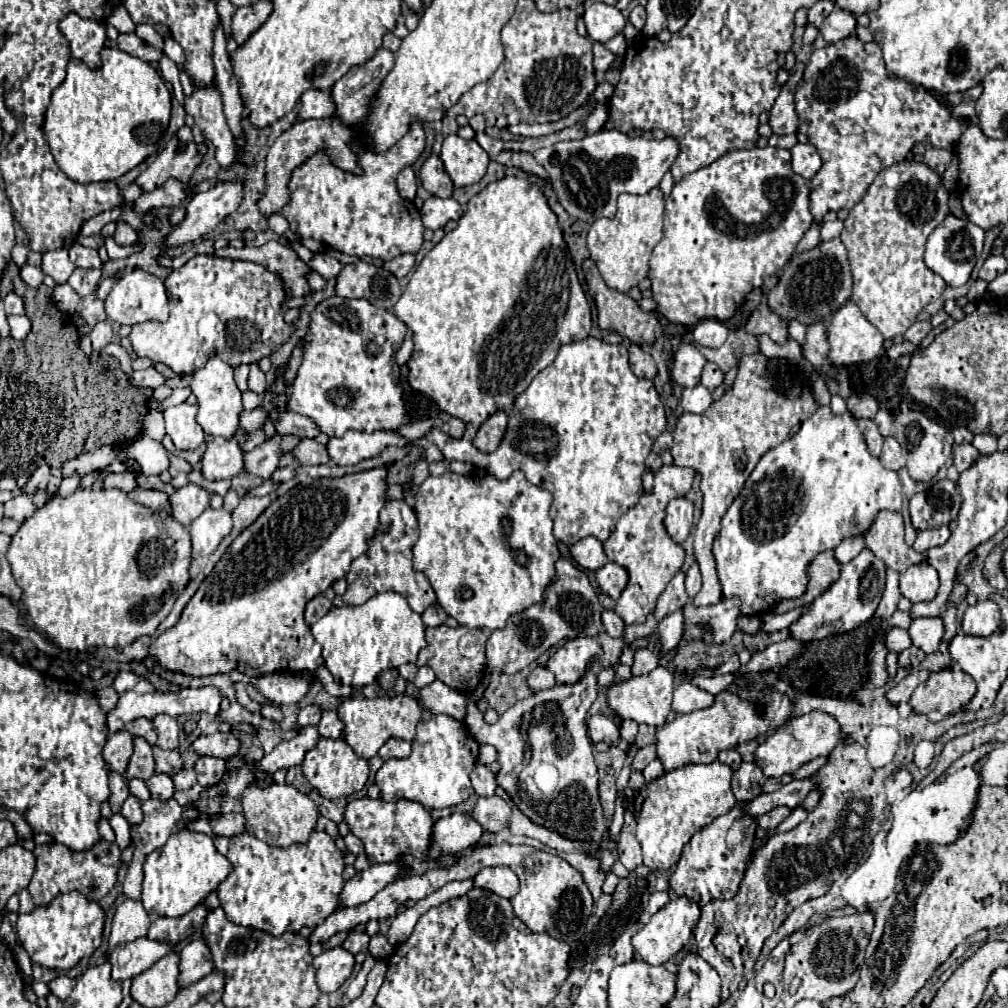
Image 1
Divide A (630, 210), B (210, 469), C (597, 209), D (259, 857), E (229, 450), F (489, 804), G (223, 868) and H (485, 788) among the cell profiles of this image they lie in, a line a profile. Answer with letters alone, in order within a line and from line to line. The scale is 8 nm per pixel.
A
B E
C
D
F
G
H

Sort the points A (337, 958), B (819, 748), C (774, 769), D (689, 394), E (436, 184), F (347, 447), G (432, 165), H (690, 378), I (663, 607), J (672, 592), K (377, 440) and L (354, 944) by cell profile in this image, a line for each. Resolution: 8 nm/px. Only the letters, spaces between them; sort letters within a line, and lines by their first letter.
A
B C
D
E G
F K
H
I J
L

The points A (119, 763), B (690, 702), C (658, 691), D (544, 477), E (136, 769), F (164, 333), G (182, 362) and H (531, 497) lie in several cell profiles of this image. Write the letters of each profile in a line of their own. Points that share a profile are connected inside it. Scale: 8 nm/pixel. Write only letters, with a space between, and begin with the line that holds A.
A
B
C
D
E
F G
H

